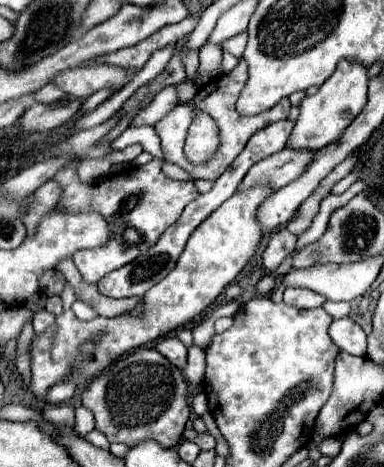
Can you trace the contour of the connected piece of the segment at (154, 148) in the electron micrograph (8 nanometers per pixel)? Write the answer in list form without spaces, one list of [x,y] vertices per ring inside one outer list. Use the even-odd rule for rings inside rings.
[[[129,127],[109,147],[115,149],[115,151],[119,151],[119,149],[125,149],[125,147],[129,147],[133,143],[141,143],[143,149],[147,153],[151,153],[153,157],[165,159],[163,151],[161,151],[161,145],[159,145],[159,135],[155,133],[153,127]]]

